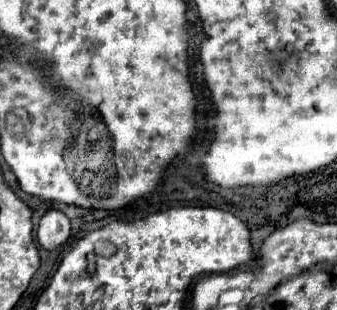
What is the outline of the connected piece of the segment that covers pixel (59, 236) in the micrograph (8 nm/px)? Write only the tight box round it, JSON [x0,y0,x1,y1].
[37,208,71,250]

